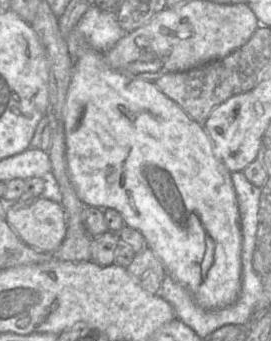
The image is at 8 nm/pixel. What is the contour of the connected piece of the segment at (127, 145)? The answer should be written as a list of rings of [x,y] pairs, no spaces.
[[[87,49],[74,56],[73,70],[65,104],[66,154],[71,181],[80,200],[86,206],[112,208],[124,219],[125,226],[138,230],[149,247],[163,263],[167,275],[185,287],[195,302],[205,309],[218,309],[234,303],[240,293],[242,280],[242,233],[237,195],[231,172],[214,155],[210,138],[203,127],[193,120],[178,104],[168,98],[154,82],[131,79],[112,69],[104,53]]]

